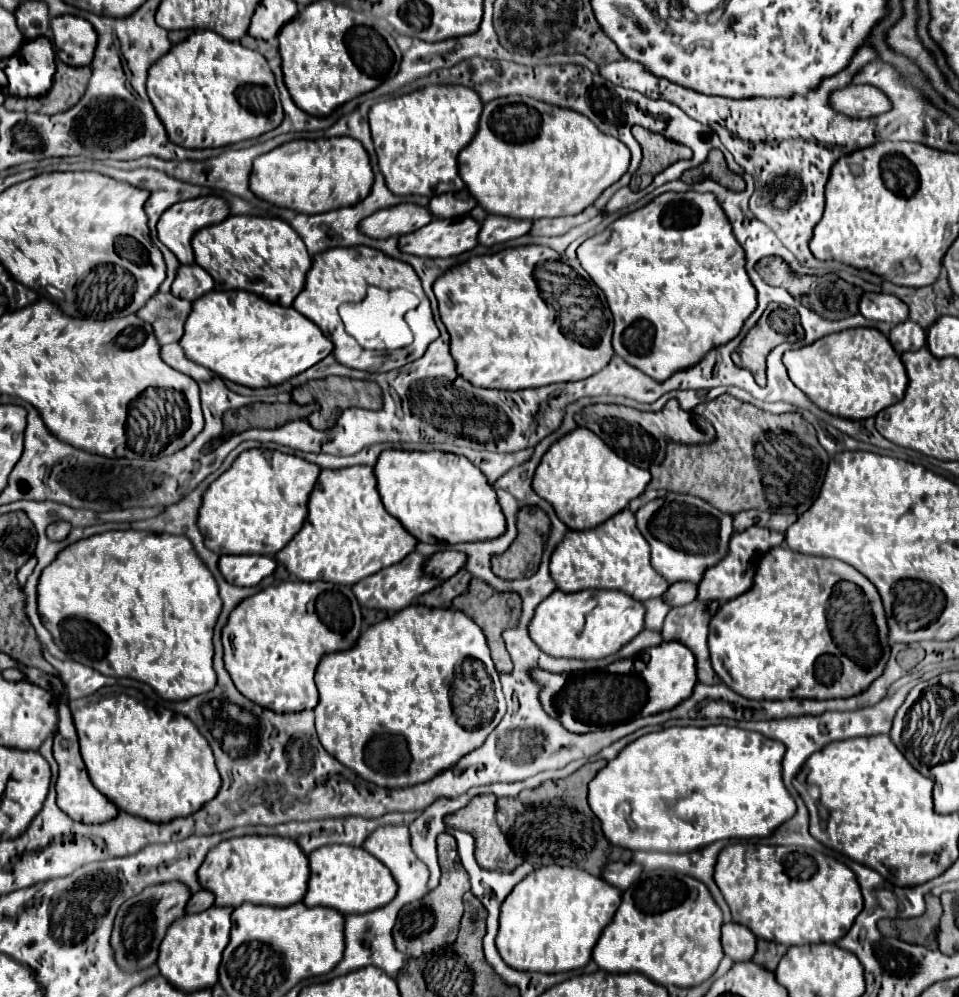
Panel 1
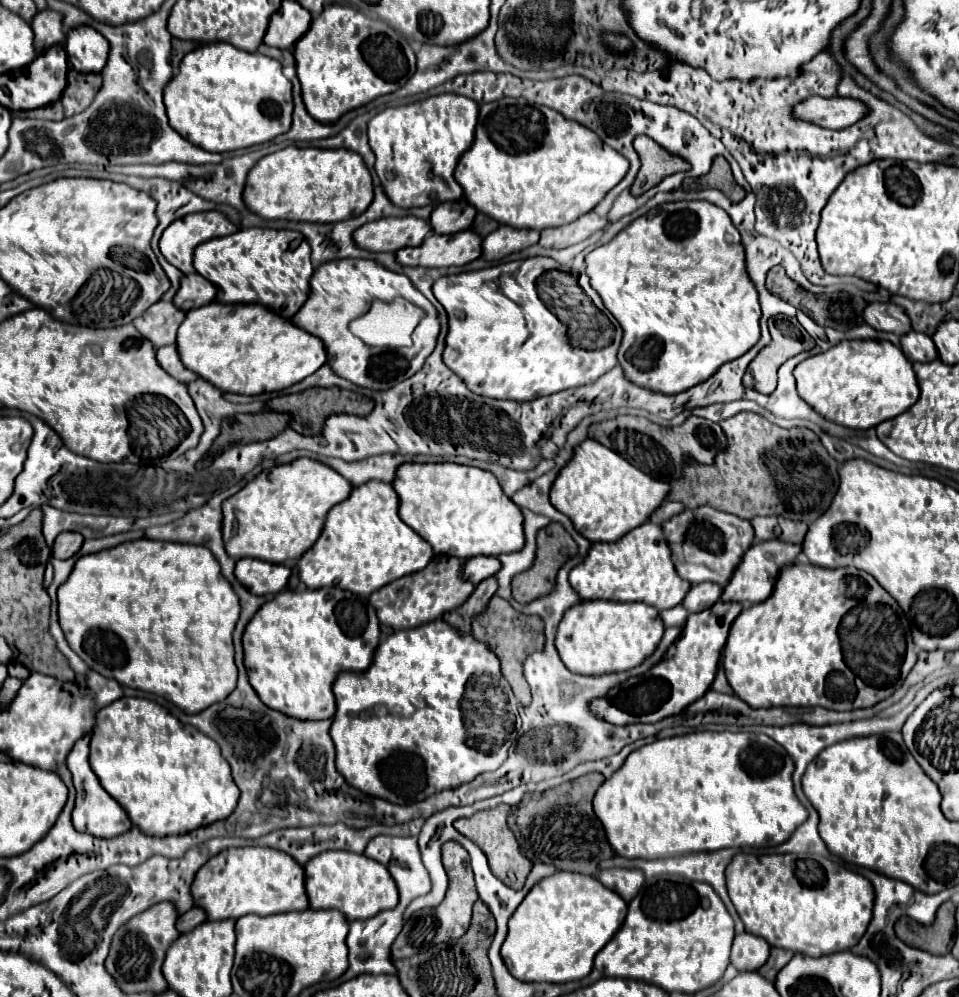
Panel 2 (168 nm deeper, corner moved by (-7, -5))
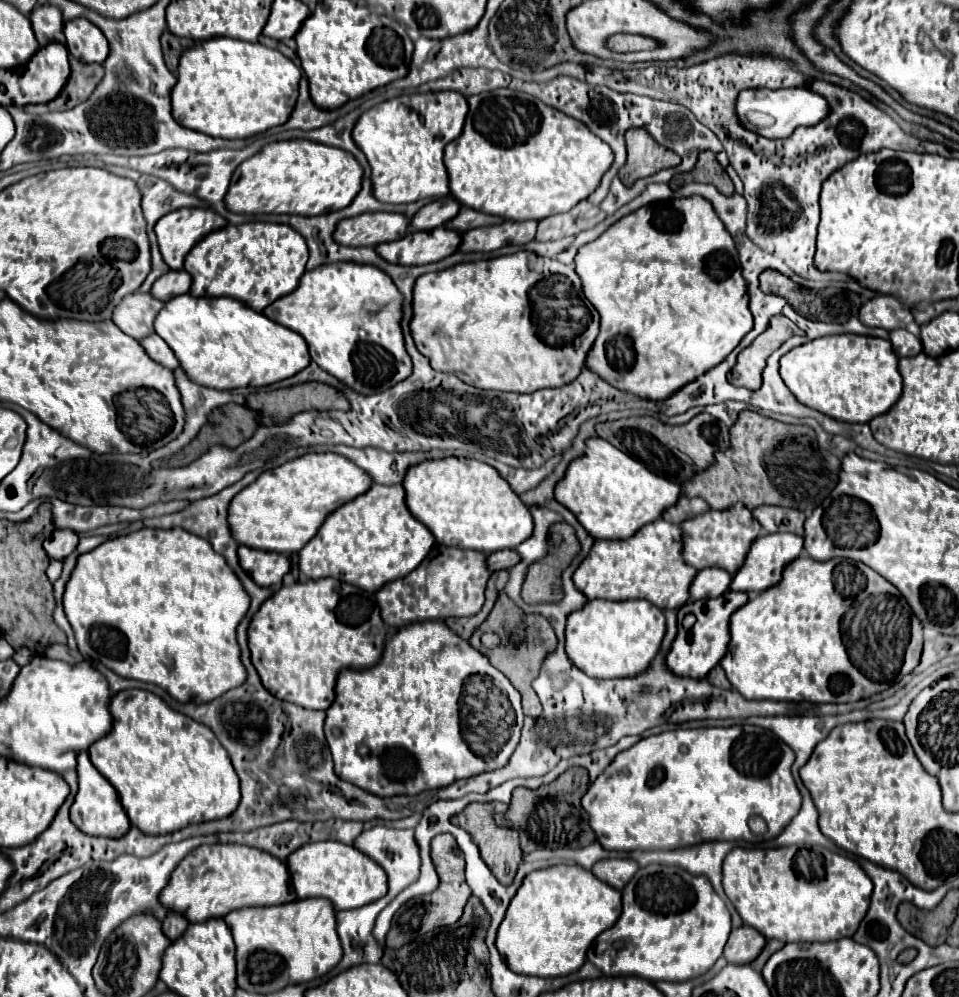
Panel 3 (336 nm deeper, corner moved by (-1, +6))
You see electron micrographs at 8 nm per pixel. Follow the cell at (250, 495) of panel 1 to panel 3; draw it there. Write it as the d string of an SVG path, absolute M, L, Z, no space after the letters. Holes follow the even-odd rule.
M310 452L294 458L282 466L262 472L252 484L238 492L228 506L228 524L238 544L270 550L280 554L294 554L318 532L324 518L340 504L360 496L370 488L366 472L354 468L344 456Z

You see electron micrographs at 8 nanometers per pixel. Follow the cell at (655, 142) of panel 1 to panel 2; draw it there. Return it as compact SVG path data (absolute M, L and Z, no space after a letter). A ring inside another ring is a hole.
M638 135L634 139L634 149L642 163L634 183L630 187L630 193L636 197L646 193L654 185L658 185L664 177L690 169L688 161L684 161L678 155L668 153L664 147L660 147L656 141L652 141L648 135Z

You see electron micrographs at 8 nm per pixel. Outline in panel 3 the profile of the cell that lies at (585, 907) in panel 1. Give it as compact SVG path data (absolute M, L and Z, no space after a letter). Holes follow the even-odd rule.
M558 864L526 876L498 928L496 948L502 960L518 974L566 976L576 972L592 940L608 930L620 916L622 896L582 866Z

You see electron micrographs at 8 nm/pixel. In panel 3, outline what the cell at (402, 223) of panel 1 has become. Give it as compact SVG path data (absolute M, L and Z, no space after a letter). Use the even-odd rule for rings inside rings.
M366 212L338 222L334 240L344 246L378 246L392 242L408 232L410 220L394 212Z

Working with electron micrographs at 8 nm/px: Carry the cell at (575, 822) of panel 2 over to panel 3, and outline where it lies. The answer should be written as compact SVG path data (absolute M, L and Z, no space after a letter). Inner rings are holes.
M576 768L566 770L560 774L554 782L544 784L536 790L530 788L516 788L510 800L510 808L506 810L504 818L508 820L508 826L514 828L520 834L520 844L524 854L536 850L536 848L584 848L592 842L596 842L596 834L590 828L588 814L580 806L580 798L586 794L590 784L588 770Z

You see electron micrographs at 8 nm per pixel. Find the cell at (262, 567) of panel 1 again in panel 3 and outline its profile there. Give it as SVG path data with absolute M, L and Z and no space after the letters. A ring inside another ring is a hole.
M248 546L238 548L238 560L242 570L258 586L278 586L284 574L290 570L290 562L284 554L254 550Z

